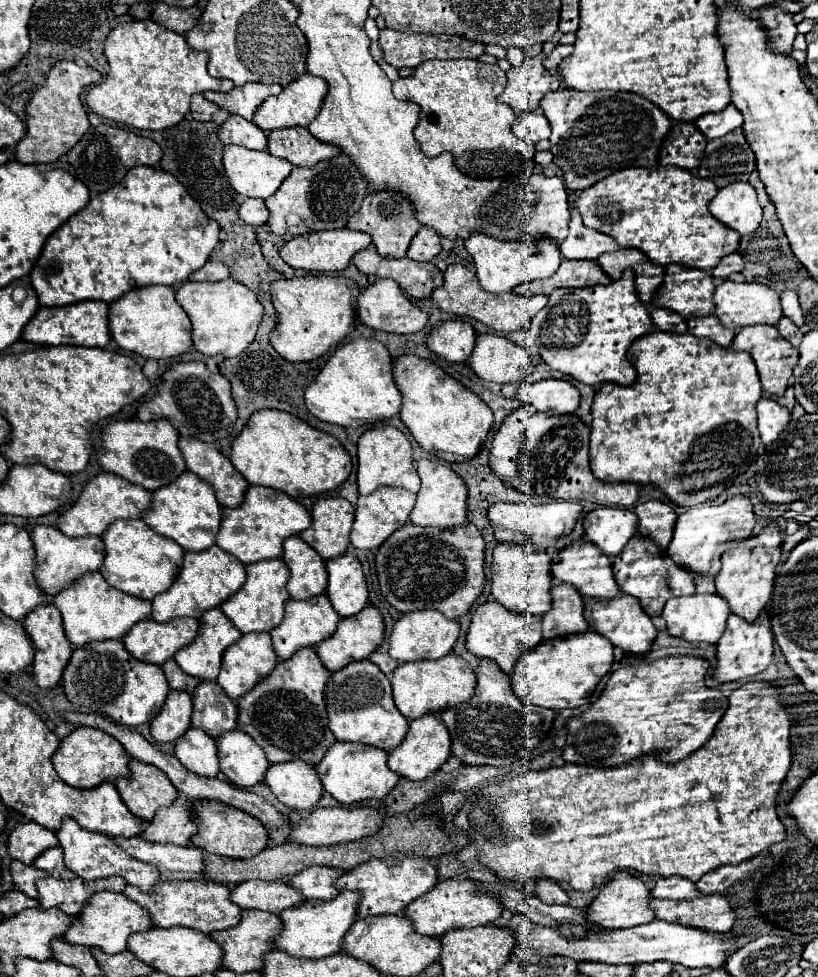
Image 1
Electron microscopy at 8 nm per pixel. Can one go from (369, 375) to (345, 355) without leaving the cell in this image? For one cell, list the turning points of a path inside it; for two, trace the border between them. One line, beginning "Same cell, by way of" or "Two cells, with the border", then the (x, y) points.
Same cell, by way of (356, 368)

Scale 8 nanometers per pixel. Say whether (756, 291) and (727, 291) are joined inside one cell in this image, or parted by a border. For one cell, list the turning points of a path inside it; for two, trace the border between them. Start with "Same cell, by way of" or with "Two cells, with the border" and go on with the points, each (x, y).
Same cell, by way of (739, 292)

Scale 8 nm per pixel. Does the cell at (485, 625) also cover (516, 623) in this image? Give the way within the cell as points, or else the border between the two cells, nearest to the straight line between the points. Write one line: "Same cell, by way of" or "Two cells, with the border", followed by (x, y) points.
Same cell, by way of (485, 621)

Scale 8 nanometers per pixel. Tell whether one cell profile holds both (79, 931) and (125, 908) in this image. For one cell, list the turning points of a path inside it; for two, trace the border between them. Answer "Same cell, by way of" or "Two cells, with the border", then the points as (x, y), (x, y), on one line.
Same cell, by way of (90, 932)

